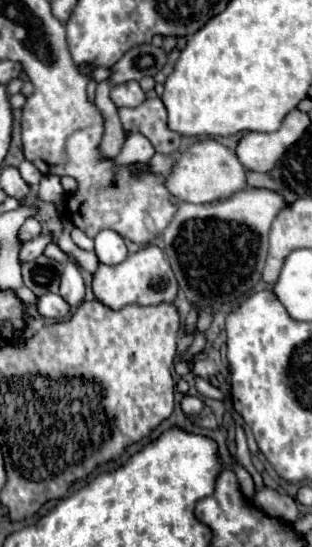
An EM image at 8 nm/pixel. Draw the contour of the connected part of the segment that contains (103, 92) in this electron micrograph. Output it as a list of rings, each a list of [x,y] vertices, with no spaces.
[[[101,82],[97,84],[97,96],[95,96],[95,104],[97,108],[103,112],[103,120],[105,120],[105,132],[103,132],[103,140],[99,144],[99,154],[103,158],[115,158],[125,142],[125,132],[117,114],[115,104],[109,98],[109,82]]]

